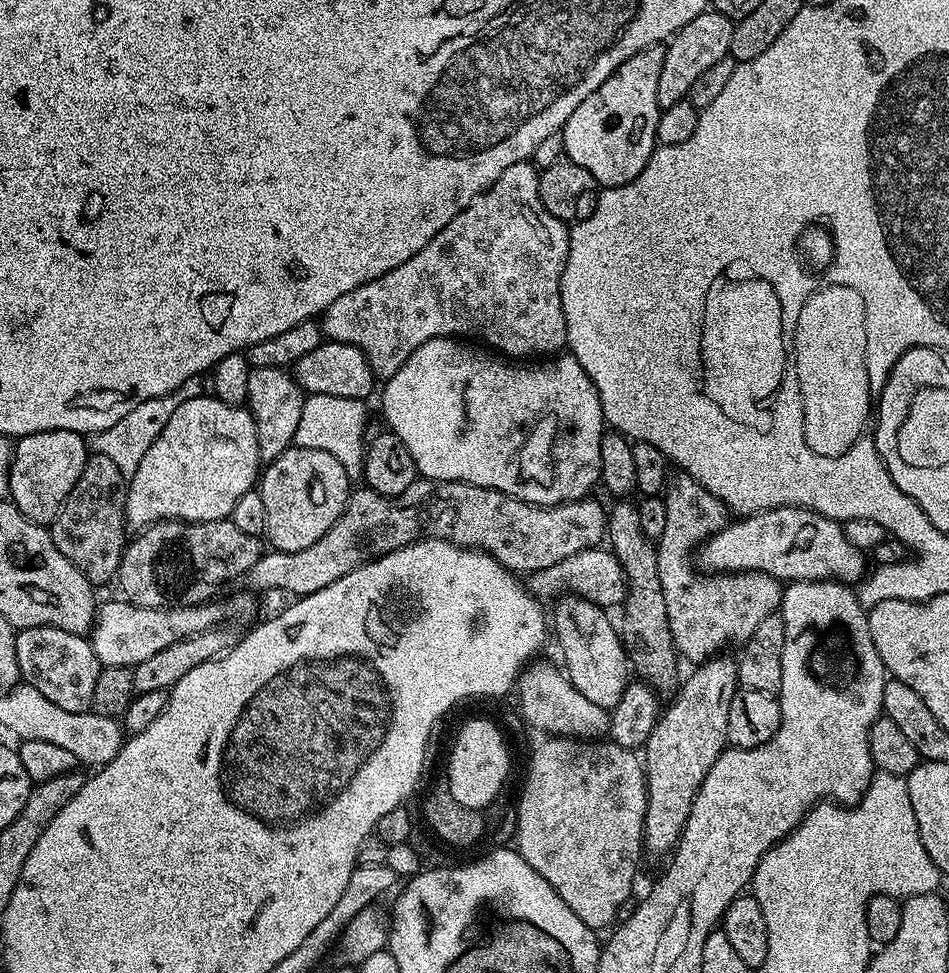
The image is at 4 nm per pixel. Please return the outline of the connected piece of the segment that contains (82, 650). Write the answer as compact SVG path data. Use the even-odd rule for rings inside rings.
M38 626L19 629L16 645L18 670L23 683L34 686L38 694L50 698L50 702L54 702L54 706L62 706L62 710L89 711L94 698L94 682L98 682L102 667L92 649L91 639L58 630L54 626Z

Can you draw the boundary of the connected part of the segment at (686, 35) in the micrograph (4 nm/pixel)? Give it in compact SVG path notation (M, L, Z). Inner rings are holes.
M709 10L690 18L676 35L667 41L662 62L662 75L658 77L658 106L661 110L674 106L674 102L687 100L690 86L705 70L710 70L714 62L729 55L730 38L734 38L736 25L728 16Z

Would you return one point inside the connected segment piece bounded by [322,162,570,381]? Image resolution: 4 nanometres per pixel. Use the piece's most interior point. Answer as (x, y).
(494, 270)

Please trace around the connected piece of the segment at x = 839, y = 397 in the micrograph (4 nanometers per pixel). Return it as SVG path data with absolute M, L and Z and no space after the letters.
M829 283L827 287L817 287L812 295L809 296L808 301L802 306L798 318L794 321L796 340L793 339L791 345L796 357L796 373L798 374L798 382L800 383L802 402L804 403L804 437L806 438L806 446L810 446L810 450L819 456L840 456L846 450L852 448L855 440L860 439L862 433L865 431L864 423L868 420L868 411L871 408L873 411L874 408L874 385L868 381L868 307L864 304L862 294L858 294L856 288L851 288L845 284L833 283Z

